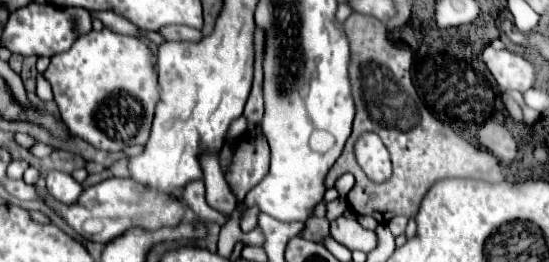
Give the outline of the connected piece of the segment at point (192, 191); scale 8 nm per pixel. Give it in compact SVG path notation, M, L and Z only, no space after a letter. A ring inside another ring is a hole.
M203 180L192 181L182 190L182 198L197 216L224 225L228 218L208 205L205 198L205 185Z

